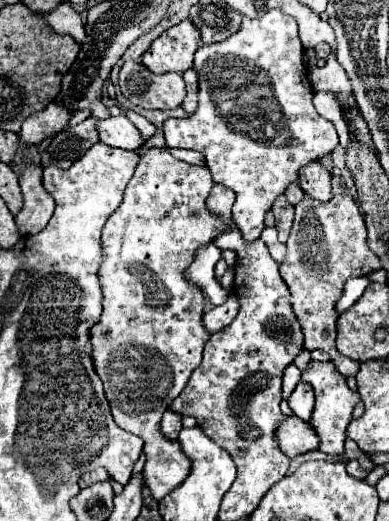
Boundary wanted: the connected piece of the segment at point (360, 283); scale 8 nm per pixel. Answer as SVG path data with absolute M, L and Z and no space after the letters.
M367 276L349 278L349 282L345 282L345 288L343 288L341 298L337 300L335 310L339 314L343 314L345 310L349 310L361 298L361 294L365 292L367 286L369 286L369 278Z

